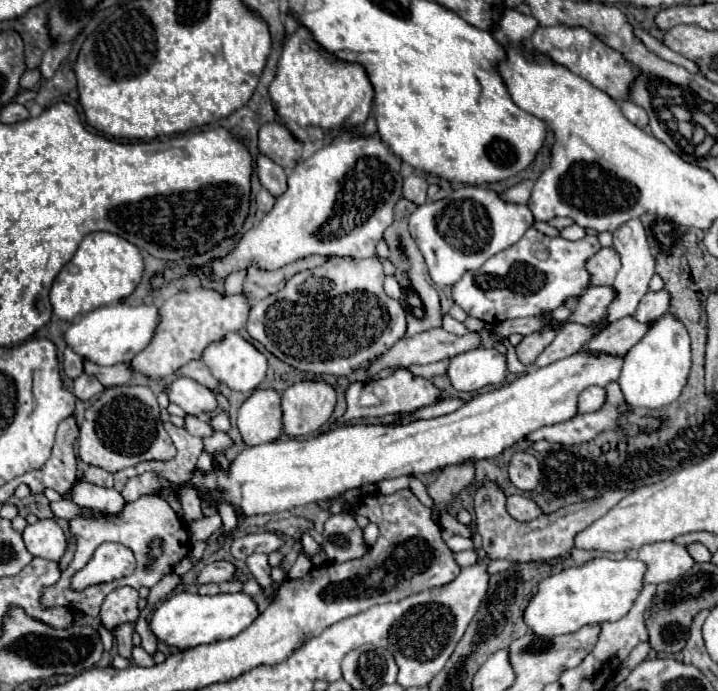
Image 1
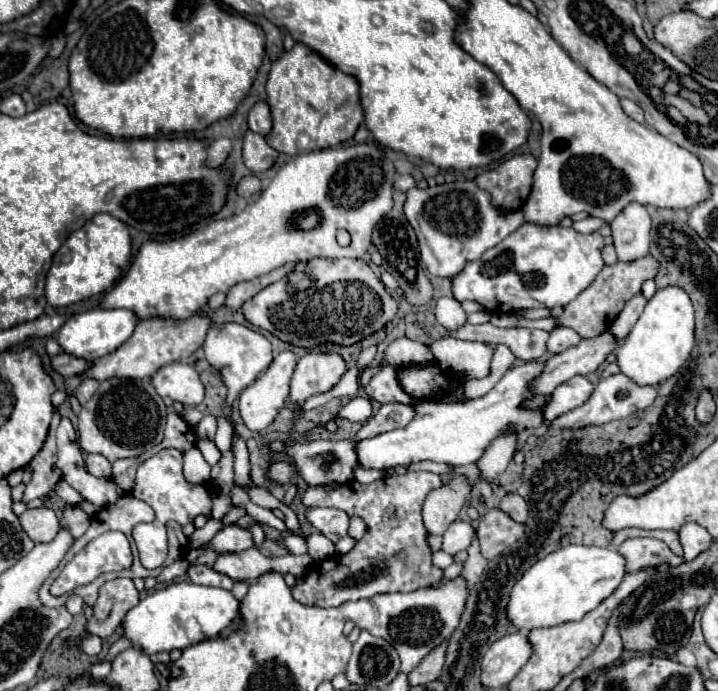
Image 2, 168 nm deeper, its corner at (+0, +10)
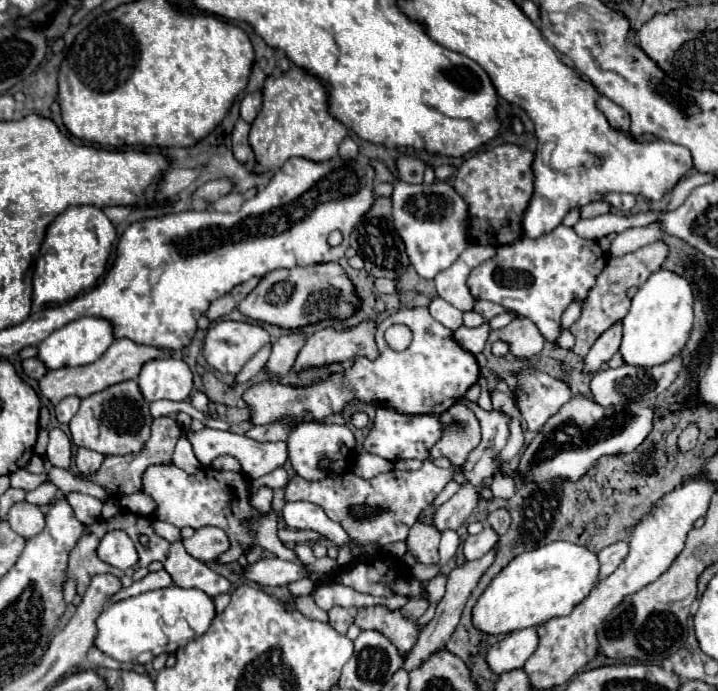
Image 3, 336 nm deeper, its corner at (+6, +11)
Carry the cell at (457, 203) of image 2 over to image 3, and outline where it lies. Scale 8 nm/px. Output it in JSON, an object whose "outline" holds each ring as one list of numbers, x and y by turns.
{"outline":[[395,182,393,190,393,218,399,236,405,242,409,260,419,276,435,278,441,270,447,270,461,252,469,246,467,240,467,202,447,182,433,184,403,184]]}

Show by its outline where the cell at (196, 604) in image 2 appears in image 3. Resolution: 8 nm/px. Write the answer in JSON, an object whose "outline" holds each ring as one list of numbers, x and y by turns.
{"outline":[[171,584,155,592,143,592,139,596,109,604,97,618,99,634,95,638,95,646,119,662,147,664,155,656,175,652,187,642,203,636,215,616,217,610,211,596,199,592,197,588,179,588]]}

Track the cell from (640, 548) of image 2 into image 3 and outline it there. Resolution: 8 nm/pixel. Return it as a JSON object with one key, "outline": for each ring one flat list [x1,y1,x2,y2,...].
{"outline":[[615,542,607,548,603,548,597,556,599,556,599,564,601,564,601,578,607,578,611,572,615,572,615,568,619,568,619,564,627,558,629,552,629,544,627,542]]}

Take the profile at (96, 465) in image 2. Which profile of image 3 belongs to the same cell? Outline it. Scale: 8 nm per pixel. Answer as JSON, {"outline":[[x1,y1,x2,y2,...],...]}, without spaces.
{"outline":[[79,448,77,456,75,456,75,464,77,464,81,474,91,476,101,468,103,456,99,452,93,452,93,450,87,450,87,448]]}

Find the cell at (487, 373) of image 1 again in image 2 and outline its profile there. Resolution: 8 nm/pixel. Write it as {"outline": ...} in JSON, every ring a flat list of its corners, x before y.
{"outline":[[443,335,429,345,439,365,449,373,461,373,463,381,481,379,489,375,489,363,493,349,485,343,461,341,451,335]]}

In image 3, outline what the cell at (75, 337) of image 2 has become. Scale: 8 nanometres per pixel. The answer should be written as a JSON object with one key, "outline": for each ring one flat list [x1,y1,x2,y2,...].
{"outline":[[83,316,79,320,73,320,65,324,63,328,55,330,49,334,41,344,39,344,39,358,45,362,49,370,57,370,63,366,83,366,95,362,115,340,113,334,113,324,105,318,95,318,95,316]]}

